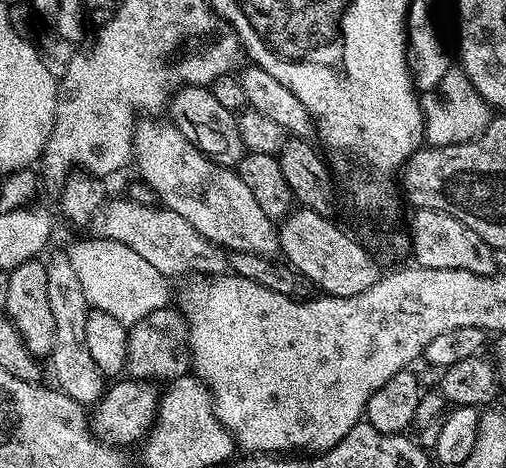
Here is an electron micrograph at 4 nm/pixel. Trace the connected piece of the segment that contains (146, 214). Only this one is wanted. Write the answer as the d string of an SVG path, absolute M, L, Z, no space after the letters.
M128 197L108 200L102 210L93 215L89 231L94 238L119 241L134 249L143 261L150 262L161 275L169 279L191 271L195 275L216 277L224 274L229 265L226 252L201 236L179 213Z

